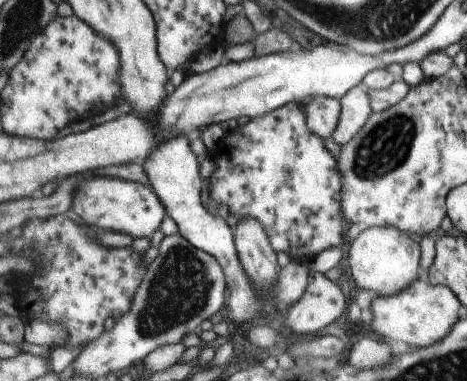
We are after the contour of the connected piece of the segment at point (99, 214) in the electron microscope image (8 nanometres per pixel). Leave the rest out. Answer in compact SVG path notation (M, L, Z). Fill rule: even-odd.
M95 178L95 180L83 182L75 194L73 208L85 220L87 226L125 234L131 239L151 239L153 234L160 230L167 216L165 206L152 188L129 180L117 180L117 178Z

